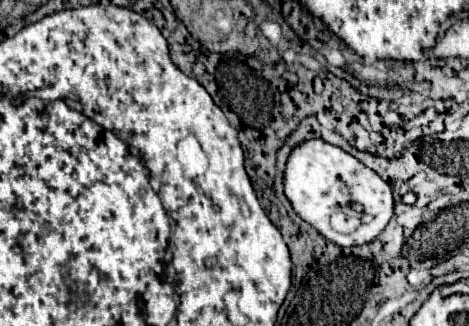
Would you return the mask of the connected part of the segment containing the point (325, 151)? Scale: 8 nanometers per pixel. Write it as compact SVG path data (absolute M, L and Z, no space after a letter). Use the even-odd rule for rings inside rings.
M324 139L302 141L290 151L284 169L284 193L294 211L306 223L310 223L320 235L340 247L362 245L376 239L380 231L388 225L394 207L392 189L378 173L362 165L356 157L342 151L340 147L326 143ZM340 205L356 205L362 213L370 213L372 219L368 223L362 223L352 233L338 233L332 229L330 217Z

